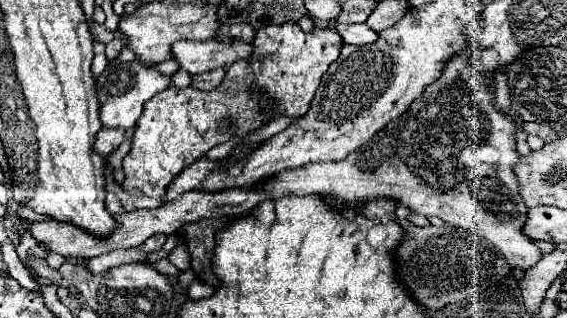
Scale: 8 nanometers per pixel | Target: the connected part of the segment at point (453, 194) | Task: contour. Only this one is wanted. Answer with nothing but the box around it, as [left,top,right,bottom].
[16,49,540,271]

